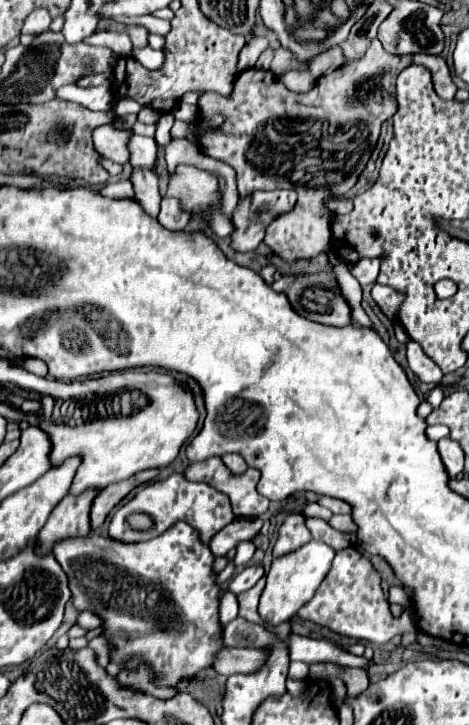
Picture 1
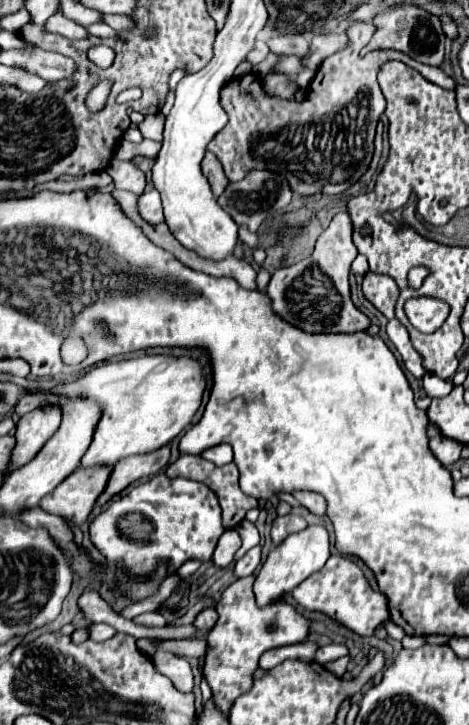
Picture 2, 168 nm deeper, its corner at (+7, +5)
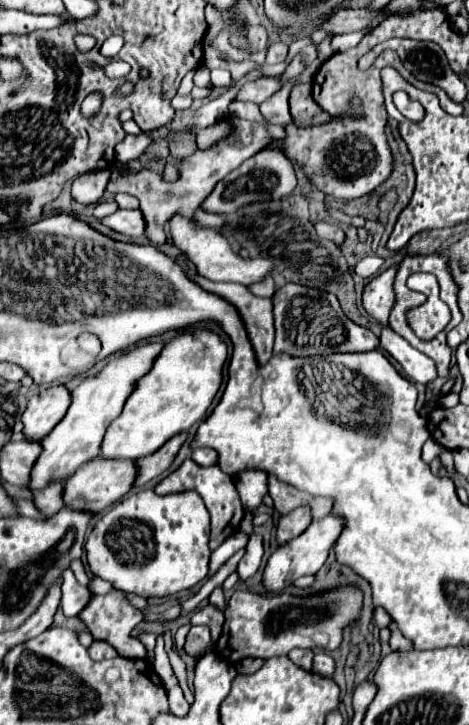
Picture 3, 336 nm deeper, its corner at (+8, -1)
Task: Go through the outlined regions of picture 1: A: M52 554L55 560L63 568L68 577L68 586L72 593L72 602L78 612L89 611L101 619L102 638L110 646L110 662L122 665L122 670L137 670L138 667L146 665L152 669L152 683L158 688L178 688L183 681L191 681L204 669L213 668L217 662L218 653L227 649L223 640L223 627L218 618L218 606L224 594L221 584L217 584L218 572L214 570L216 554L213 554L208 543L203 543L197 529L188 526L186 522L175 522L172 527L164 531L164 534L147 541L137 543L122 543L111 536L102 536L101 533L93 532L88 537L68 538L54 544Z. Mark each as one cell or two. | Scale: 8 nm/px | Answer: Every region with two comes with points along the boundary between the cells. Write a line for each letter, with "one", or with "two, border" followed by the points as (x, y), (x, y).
A: one

